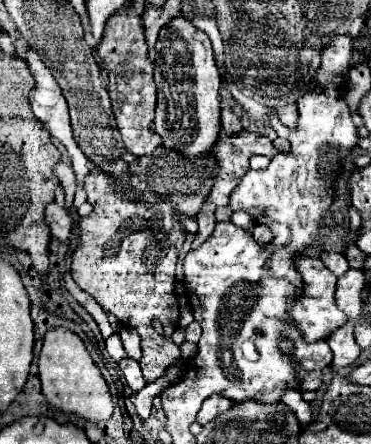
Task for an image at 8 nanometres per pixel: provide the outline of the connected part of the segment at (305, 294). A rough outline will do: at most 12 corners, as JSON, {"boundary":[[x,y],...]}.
{"boundary":[[298,256],[302,294],[286,314],[306,342],[348,322],[336,308],[337,277],[320,258]]}

